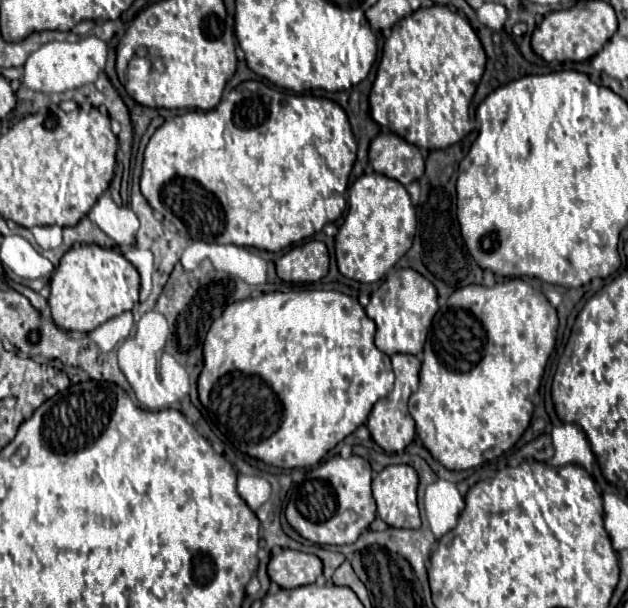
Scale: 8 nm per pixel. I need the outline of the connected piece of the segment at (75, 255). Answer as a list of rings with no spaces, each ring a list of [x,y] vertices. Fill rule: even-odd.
[[[75,245],[63,255],[51,279],[51,317],[57,327],[89,333],[105,321],[131,311],[139,301],[139,287],[139,271],[119,251],[99,245]]]

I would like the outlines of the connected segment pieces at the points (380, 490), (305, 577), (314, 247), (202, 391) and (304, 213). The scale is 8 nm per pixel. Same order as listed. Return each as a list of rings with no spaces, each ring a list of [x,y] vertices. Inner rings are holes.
[[[389,465],[373,479],[373,499],[377,503],[377,515],[397,529],[419,529],[421,517],[417,507],[417,471],[411,465]]]
[[[283,549],[281,553],[273,555],[269,561],[269,577],[283,589],[293,589],[301,585],[315,583],[315,579],[323,571],[323,563],[317,555]]]
[[[305,241],[277,259],[277,275],[287,283],[319,281],[329,271],[329,253],[321,241]]]
[[[301,287],[287,293],[269,292],[261,295],[261,297],[255,297],[255,299],[231,303],[223,311],[223,315],[219,319],[215,319],[215,323],[211,325],[207,339],[203,343],[205,365],[203,365],[203,371],[201,371],[199,381],[197,381],[199,399],[201,399],[203,407],[207,409],[207,415],[213,421],[213,425],[217,425],[217,429],[241,453],[247,453],[255,459],[261,459],[261,461],[275,465],[275,467],[281,467],[281,469],[317,465],[339,441],[343,441],[347,435],[351,435],[359,425],[363,425],[367,421],[373,405],[379,399],[383,399],[393,387],[391,359],[375,347],[373,335],[375,335],[375,323],[371,323],[371,319],[365,315],[365,309],[359,305],[359,301],[355,301],[355,299],[351,299],[351,297],[336,290],[315,290]]]
[[[245,81],[231,89],[221,103],[211,111],[189,111],[185,115],[179,115],[167,123],[163,123],[153,137],[149,139],[149,145],[145,149],[145,161],[143,161],[143,175],[141,175],[141,193],[149,201],[155,213],[163,215],[167,221],[175,223],[177,231],[189,239],[201,239],[207,243],[235,243],[241,247],[257,247],[265,251],[281,251],[289,245],[295,245],[313,233],[321,231],[325,223],[331,223],[341,217],[341,213],[347,208],[346,192],[348,189],[349,173],[356,161],[357,141],[351,130],[351,126],[345,111],[327,99],[327,109],[321,99],[313,95],[293,95],[287,91],[273,89],[259,81]]]

